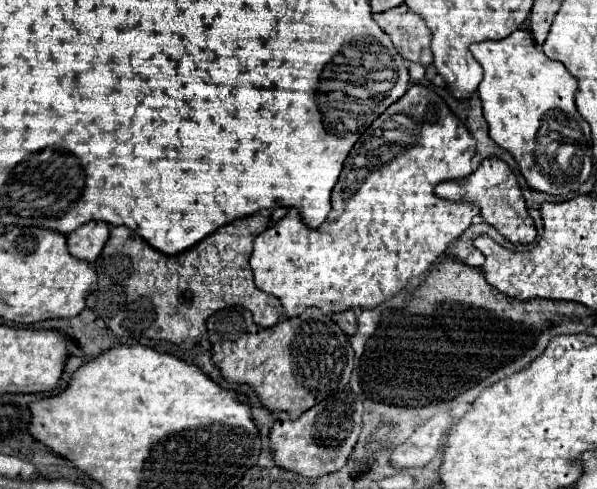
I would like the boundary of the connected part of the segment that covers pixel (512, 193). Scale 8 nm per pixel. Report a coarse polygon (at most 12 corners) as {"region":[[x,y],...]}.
{"region":[[500,158],[440,182],[446,200],[478,204],[514,244],[538,234],[516,174]]}

